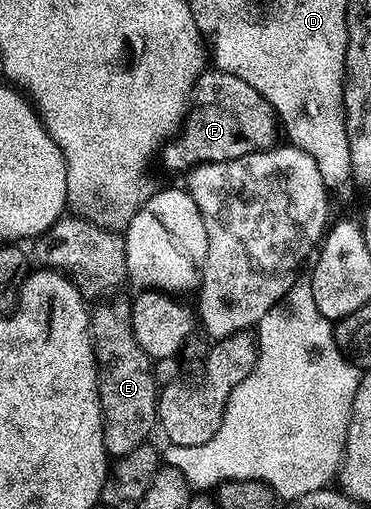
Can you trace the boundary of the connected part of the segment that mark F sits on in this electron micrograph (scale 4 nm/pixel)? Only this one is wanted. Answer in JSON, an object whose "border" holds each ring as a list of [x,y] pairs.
{"border":[[[207,68],[199,75],[195,86],[191,89],[189,105],[177,133],[170,140],[163,142],[161,146],[163,166],[167,170],[190,172],[209,162],[237,160],[241,156],[249,156],[253,152],[270,150],[277,142],[275,130],[277,134],[275,111],[255,88],[245,84],[245,80],[241,80],[241,76],[233,76],[218,68]]]}

